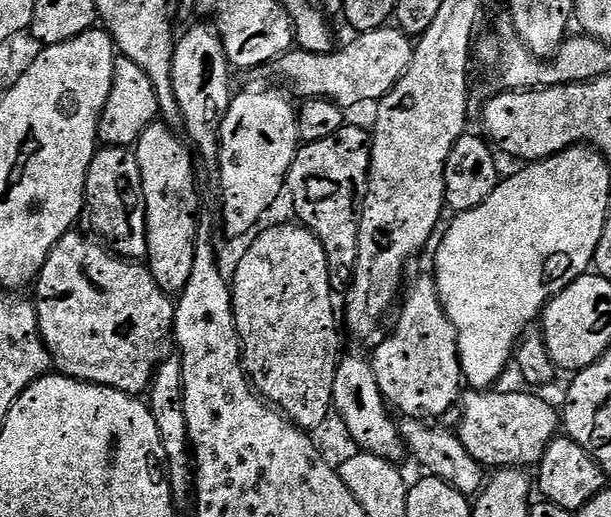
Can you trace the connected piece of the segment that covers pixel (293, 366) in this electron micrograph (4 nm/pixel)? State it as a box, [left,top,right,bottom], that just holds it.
[231,222,343,432]

